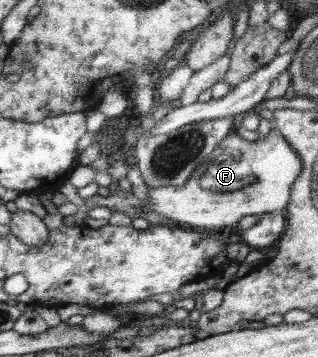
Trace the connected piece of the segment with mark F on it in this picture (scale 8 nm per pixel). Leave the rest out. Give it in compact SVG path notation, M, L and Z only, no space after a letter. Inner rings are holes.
M270 131L266 137L263 137L262 135L258 135L258 139L256 141L248 141L245 140L244 138L240 137L238 132L232 132L228 136L225 136L224 139L222 139L218 145L216 145L216 148L207 156L207 158L198 166L196 167L196 170L192 172L190 178L186 180L184 183L184 186L150 186L148 184L148 202L142 202L140 198L136 198L134 196L134 192L129 191L129 192L123 192L120 189L114 190L110 192L109 196L104 197L99 194L95 194L94 196L84 200L83 204L83 210L90 210L92 208L96 208L96 206L107 206L110 208L112 214L114 211L122 211L126 213L132 220L137 219L137 218L144 218L139 216L138 214L141 214L143 209L147 209L148 212L154 211L154 212L159 212L162 214L162 216L174 221L176 224L178 224L178 227L182 224L182 226L190 226L190 228L193 229L198 229L198 230L205 230L205 231L220 231L224 227L231 227L231 226L236 226L237 223L245 216L250 216L252 214L264 214L264 213L276 213L276 212L281 212L284 213L284 210L290 202L290 190L292 190L292 184L294 184L294 181L298 176L300 176L300 172L302 170L302 161L300 158L298 158L298 155L292 148L289 148L289 145L287 142L284 140L284 137L276 132L276 131Z

